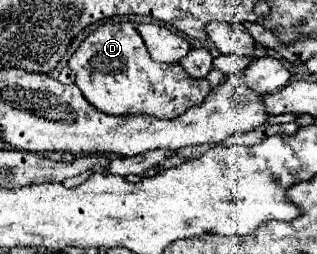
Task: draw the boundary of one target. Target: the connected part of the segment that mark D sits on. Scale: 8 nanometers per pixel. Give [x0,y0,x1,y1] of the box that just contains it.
[68,22,204,118]

